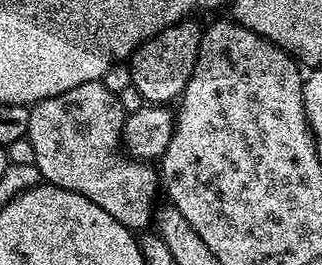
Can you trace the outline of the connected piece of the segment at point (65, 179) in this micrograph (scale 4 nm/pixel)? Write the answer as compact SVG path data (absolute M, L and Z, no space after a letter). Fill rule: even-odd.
M100 81L88 82L79 84L79 88L71 88L71 92L63 92L36 103L29 112L27 137L35 150L33 164L38 166L42 179L48 185L67 188L79 196L87 196L91 204L99 204L99 208L103 208L107 216L115 216L115 220L119 220L119 224L123 224L128 230L145 232L154 221L155 207L158 205L159 170L156 165L137 162L123 153L121 133L125 116L125 109L122 108L118 95L107 92Z

